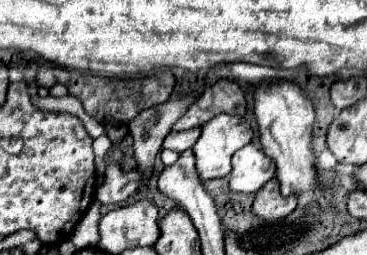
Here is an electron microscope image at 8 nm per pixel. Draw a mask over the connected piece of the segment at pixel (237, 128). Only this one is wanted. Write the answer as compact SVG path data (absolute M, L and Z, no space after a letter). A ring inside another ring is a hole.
M218 114L202 126L202 136L194 144L196 170L202 180L228 176L232 166L232 154L250 144L254 132L244 118Z

